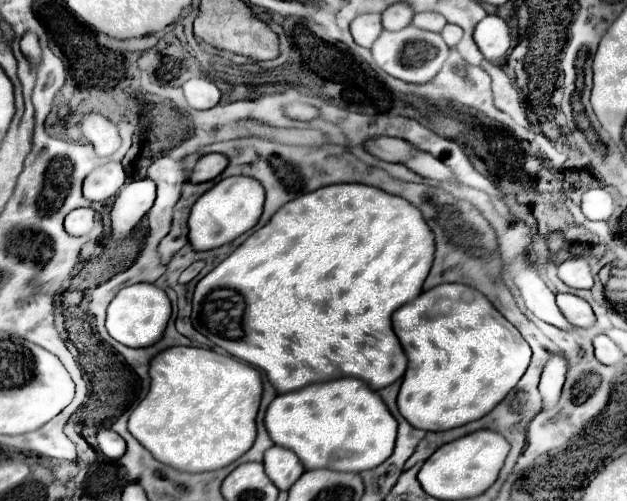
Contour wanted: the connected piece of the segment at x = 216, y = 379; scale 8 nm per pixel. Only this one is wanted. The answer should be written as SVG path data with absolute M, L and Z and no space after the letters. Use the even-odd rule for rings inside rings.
M170 347L158 353L150 363L150 391L134 407L128 419L128 431L138 439L160 463L186 473L216 471L242 457L256 439L256 413L262 397L260 373L226 355L218 355L200 347Z

